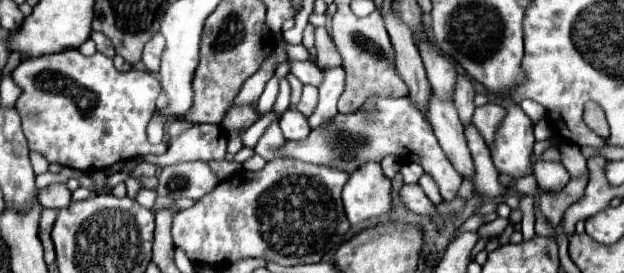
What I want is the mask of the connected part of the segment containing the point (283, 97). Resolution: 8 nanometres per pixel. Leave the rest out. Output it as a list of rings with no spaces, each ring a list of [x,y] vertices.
[[[283,78],[279,82],[279,94],[277,94],[277,100],[275,100],[275,110],[281,114],[283,110],[289,108],[289,96],[291,96],[291,90],[289,90],[289,82],[287,78]]]

